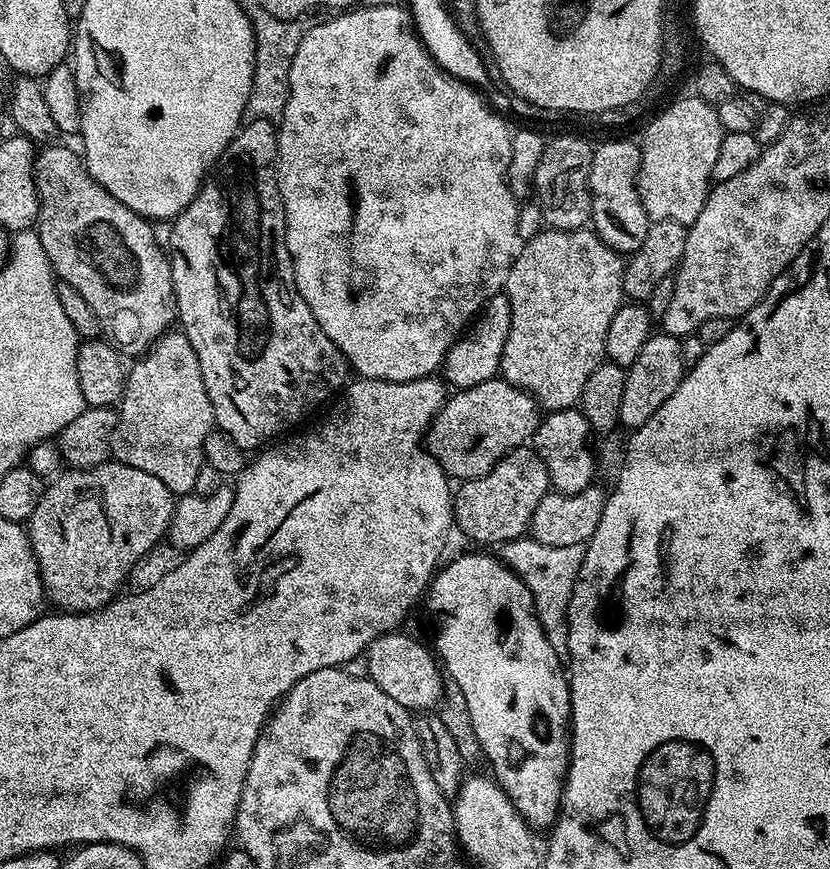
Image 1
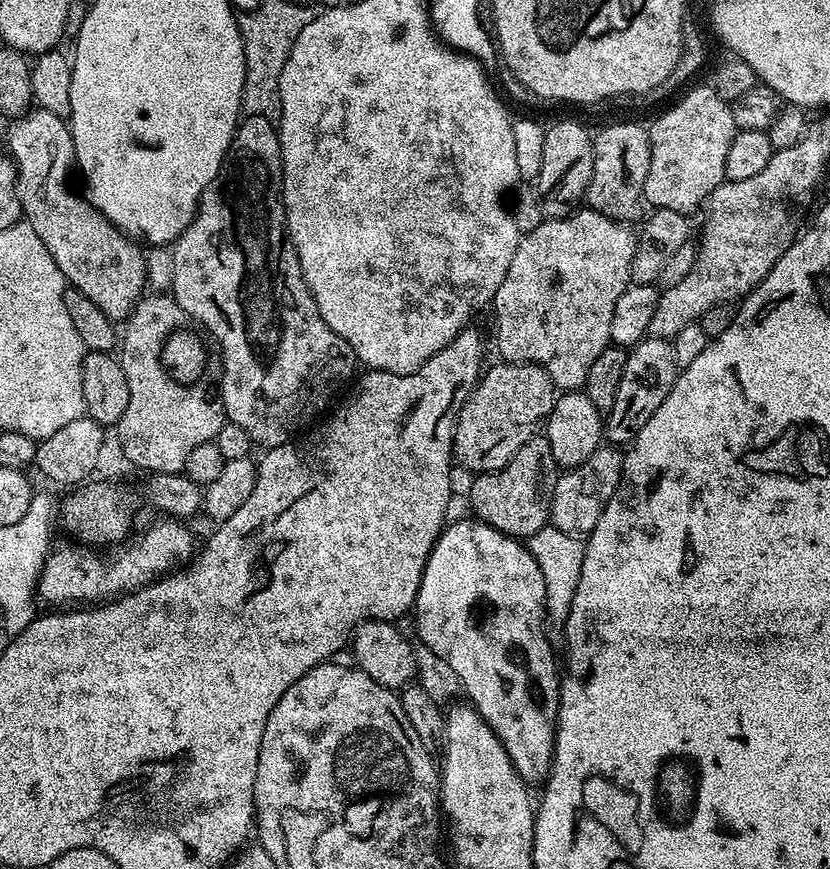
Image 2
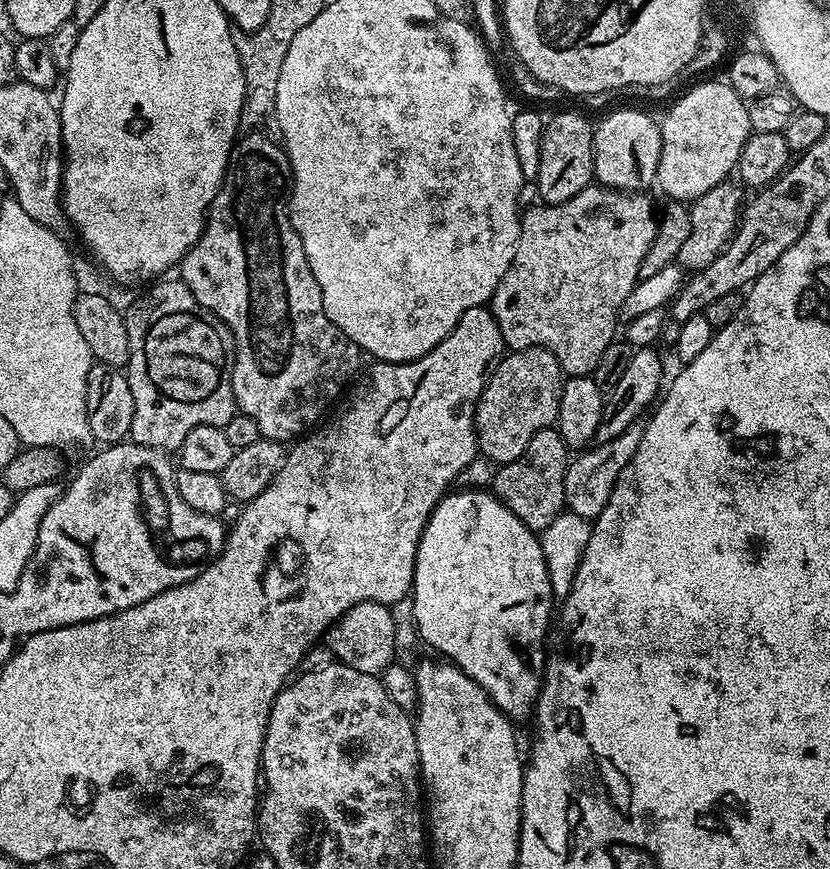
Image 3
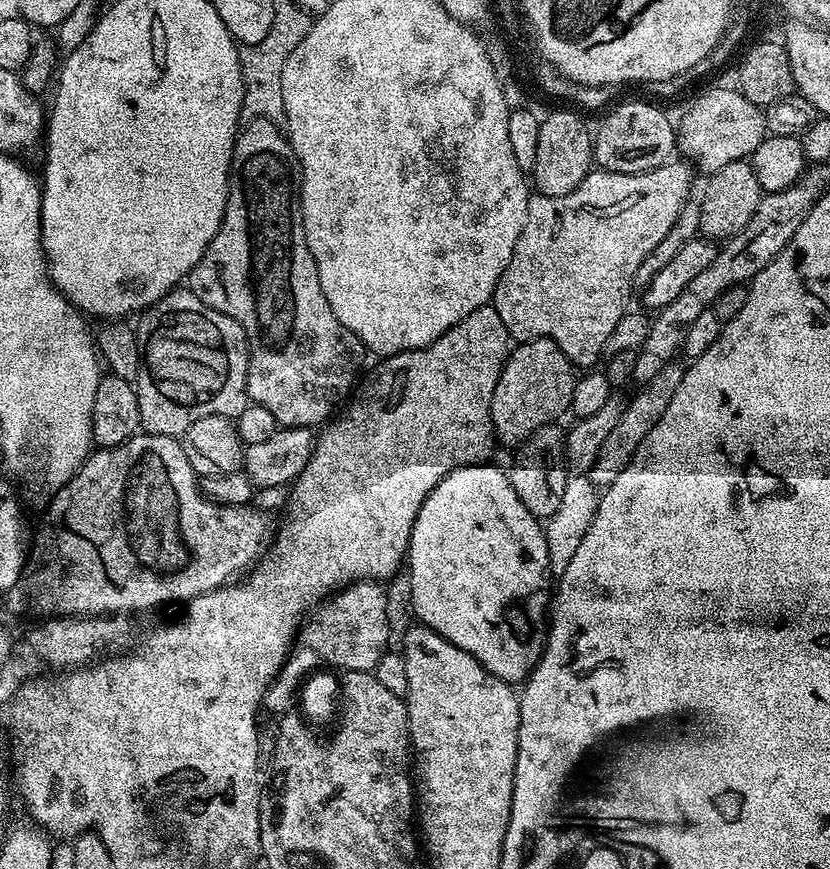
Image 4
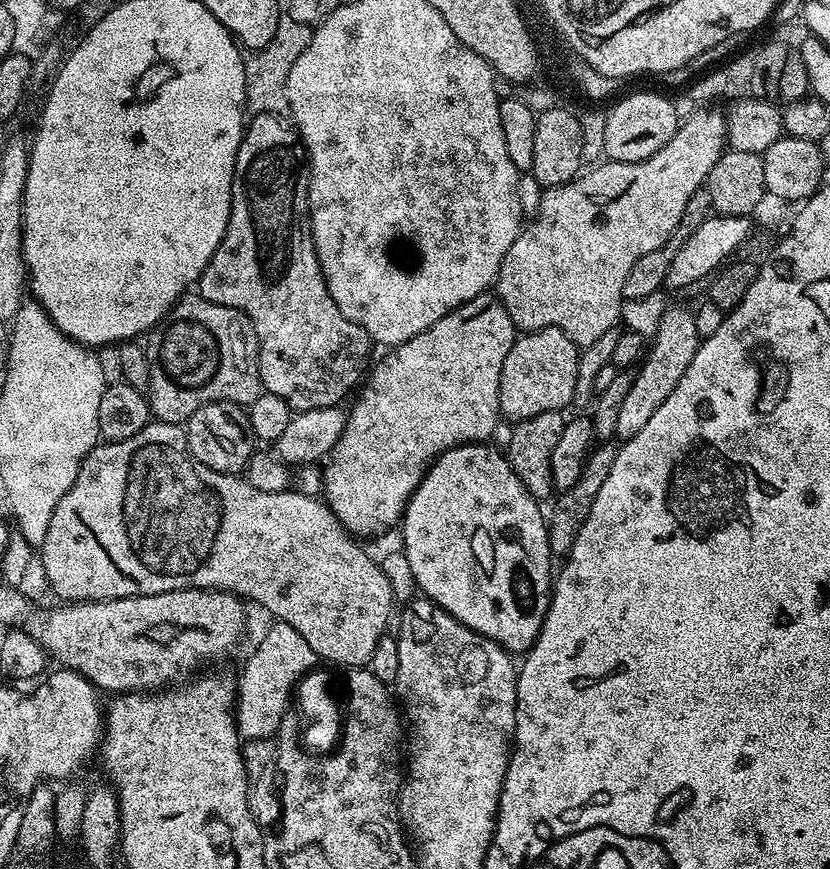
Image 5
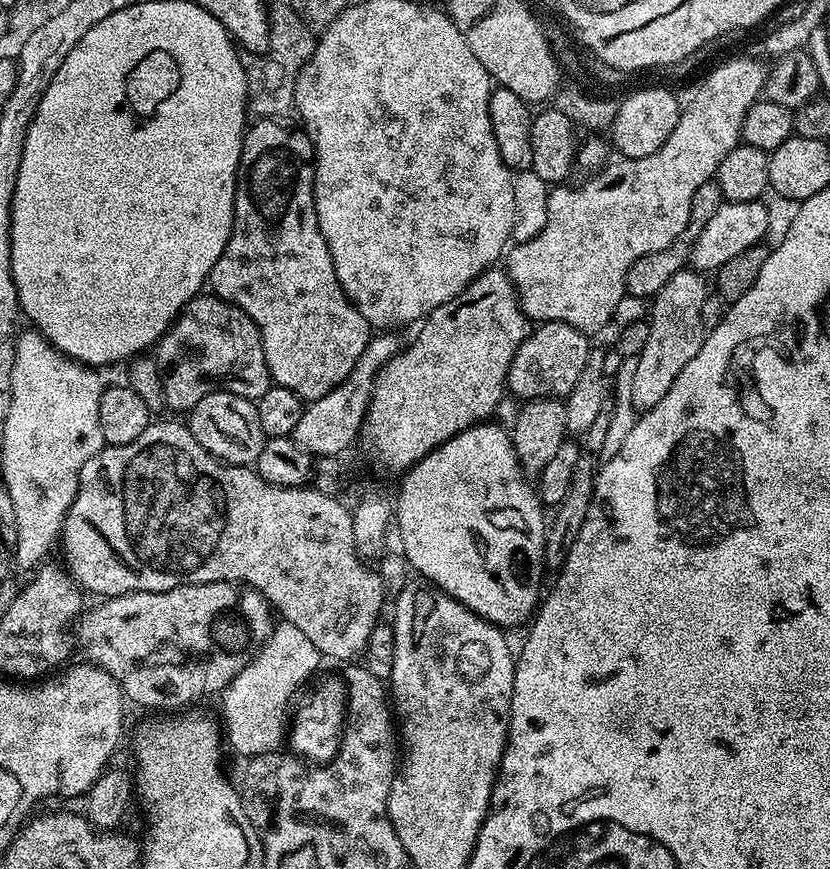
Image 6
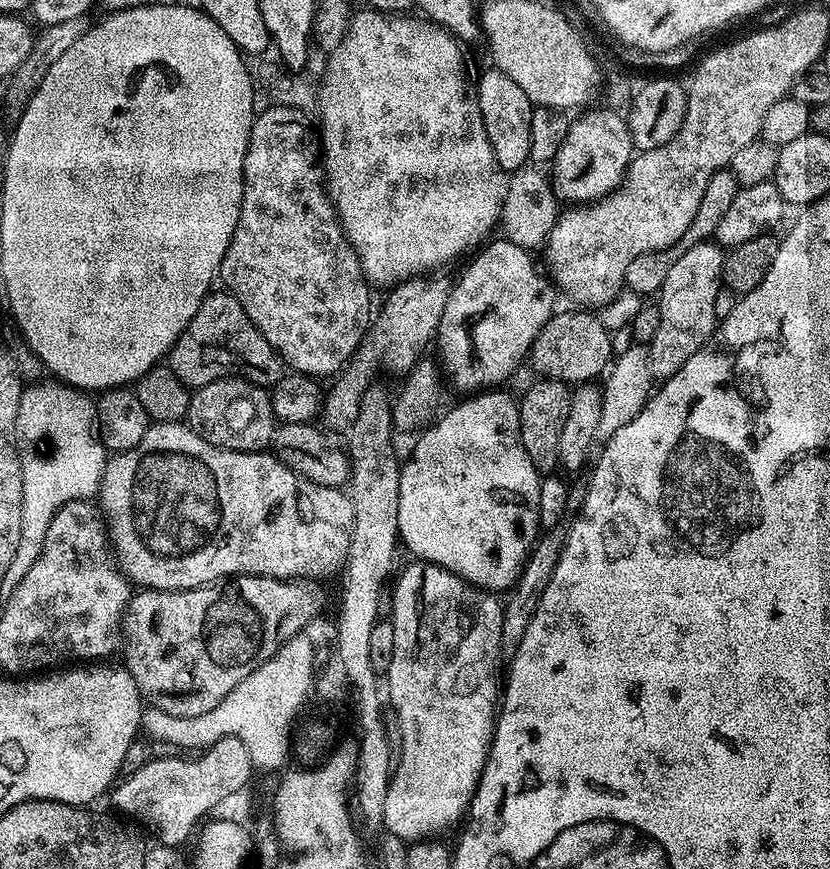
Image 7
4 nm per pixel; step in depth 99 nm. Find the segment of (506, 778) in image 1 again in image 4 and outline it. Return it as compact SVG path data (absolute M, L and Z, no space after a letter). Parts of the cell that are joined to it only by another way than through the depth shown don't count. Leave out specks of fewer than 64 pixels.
M481 462L456 468L422 502L422 510L418 510L412 537L408 540L408 555L406 564L412 567L412 608L423 627L434 630L442 638L446 638L454 646L466 650L488 672L492 672L498 678L508 681L516 686L527 680L528 673L535 668L540 656L544 653L544 641L546 639L546 617L550 612L550 593L554 588L554 577L548 571L548 555L546 554L546 538L544 537L544 524L526 506L522 506L522 500L518 494L514 494L514 486L510 482L507 472L496 469L491 462Z

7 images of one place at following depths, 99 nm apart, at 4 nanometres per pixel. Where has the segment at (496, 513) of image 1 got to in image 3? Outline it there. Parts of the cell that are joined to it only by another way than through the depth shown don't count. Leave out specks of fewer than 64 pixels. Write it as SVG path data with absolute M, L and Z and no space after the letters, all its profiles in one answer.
M555 427L543 428L538 430L538 434L534 434L534 438L530 438L530 446L526 446L526 450L522 450L522 454L514 458L514 462L495 469L495 476L490 485L491 491L514 515L522 518L522 522L529 530L539 534L546 530L546 526L550 526L550 522L554 522L556 516L565 511L564 475L569 463L570 449L560 437L559 431Z

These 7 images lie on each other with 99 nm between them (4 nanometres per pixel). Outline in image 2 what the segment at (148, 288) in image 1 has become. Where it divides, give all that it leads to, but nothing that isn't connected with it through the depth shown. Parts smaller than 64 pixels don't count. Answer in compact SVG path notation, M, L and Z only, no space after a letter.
M37 107L10 124L7 151L16 161L16 193L20 196L23 219L34 226L71 287L86 294L112 321L127 321L146 292L141 245L119 232L93 204L68 185L72 172L74 176L76 155L65 117Z

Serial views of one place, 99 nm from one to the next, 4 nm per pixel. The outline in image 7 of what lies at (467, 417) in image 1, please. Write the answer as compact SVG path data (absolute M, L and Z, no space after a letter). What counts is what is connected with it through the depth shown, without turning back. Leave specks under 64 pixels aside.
M588 310L572 311L576 312L557 311L546 326L542 326L538 338L532 343L530 365L537 377L579 386L595 381L595 376L599 377L609 367L613 359L612 338L599 315Z

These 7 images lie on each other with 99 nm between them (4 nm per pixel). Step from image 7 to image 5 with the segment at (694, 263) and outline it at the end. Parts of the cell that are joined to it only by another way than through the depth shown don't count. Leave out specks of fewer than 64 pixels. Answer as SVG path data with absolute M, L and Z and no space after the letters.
M677 306L668 307L656 335L651 337L650 347L639 365L634 386L627 392L627 397L623 399L622 407L619 409L615 435L621 441L634 438L634 434L638 434L638 430L642 430L646 422L650 422L654 410L658 410L658 406L662 406L662 402L670 398L670 390L678 386L682 374L686 374L686 366L694 362L694 354L700 349L700 341L693 313Z

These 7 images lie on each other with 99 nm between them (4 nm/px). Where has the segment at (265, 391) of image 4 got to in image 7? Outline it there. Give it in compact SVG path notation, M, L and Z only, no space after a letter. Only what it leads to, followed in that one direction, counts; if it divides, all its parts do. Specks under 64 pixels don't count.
M272 104L264 113L257 115L252 121L252 133L248 139L248 149L244 159L244 193L242 194L242 206L238 214L238 226L232 235L230 246L220 263L218 273L219 283L226 289L228 295L234 297L246 310L250 322L270 342L270 346L279 354L281 360L293 373L301 376L321 378L320 376L335 377L355 357L364 335L374 319L374 306L372 308L372 296L370 285L364 278L364 271L360 265L360 259L356 257L354 249L346 247L342 239L340 222L336 219L336 210L332 207L332 199L328 197L326 181L324 179L324 165L322 163L322 144L318 139L315 127L308 125L307 111L299 108L289 108L286 104Z

